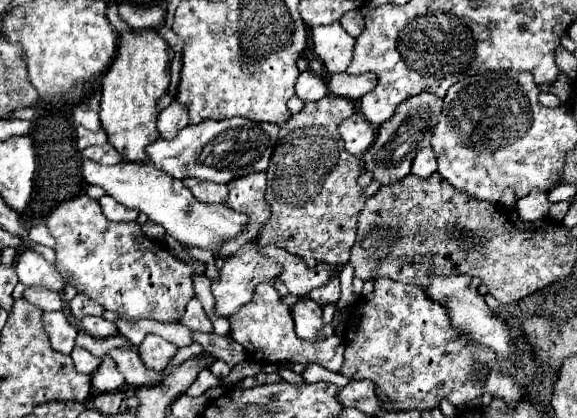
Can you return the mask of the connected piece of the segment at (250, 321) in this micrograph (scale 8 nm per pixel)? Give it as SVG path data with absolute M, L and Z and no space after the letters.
M270 282L258 284L250 304L246 304L244 310L236 312L230 318L230 336L240 346L244 346L244 350L248 354L248 360L258 362L258 364L318 362L324 368L334 370L334 372L340 372L340 368L344 364L344 340L338 338L338 336L333 334L317 342L306 341L296 336L290 306L286 306L282 302L282 296L278 294L274 284L270 284Z

